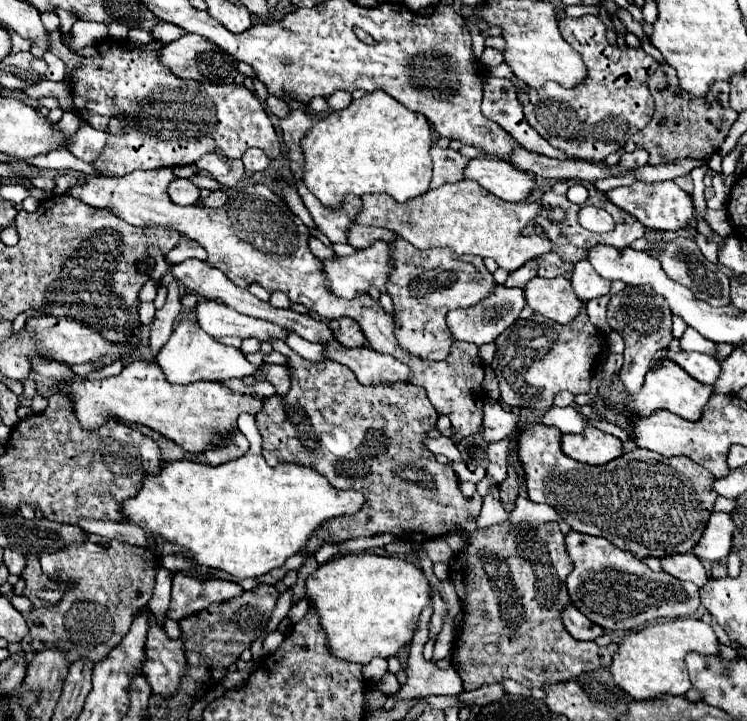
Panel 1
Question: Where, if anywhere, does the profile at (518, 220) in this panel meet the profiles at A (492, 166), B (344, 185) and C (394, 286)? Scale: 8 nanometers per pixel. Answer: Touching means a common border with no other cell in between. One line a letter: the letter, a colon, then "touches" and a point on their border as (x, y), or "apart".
A: touches (491, 193)
B: touches (393, 197)
C: touches (428, 248)

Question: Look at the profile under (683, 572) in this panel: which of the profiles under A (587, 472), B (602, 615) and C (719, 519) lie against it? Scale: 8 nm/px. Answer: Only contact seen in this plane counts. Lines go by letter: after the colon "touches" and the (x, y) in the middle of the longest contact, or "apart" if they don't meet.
A: touches (675, 553)
B: touches (680, 579)
C: touches (697, 556)

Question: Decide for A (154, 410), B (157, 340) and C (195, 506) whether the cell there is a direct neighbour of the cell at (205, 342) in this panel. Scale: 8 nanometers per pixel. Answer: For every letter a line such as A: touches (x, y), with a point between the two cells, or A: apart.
A: touches (183, 383)
B: touches (165, 343)
C: apart

